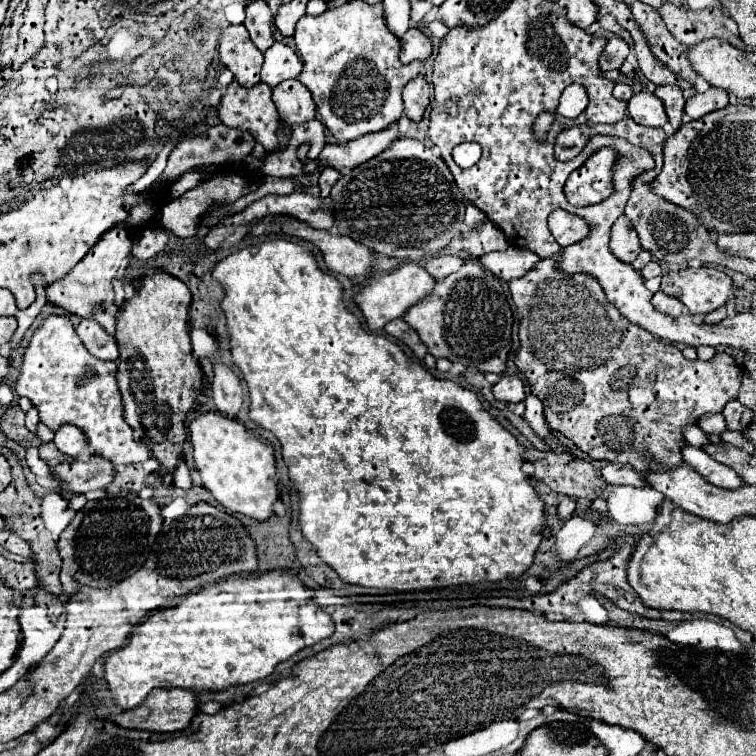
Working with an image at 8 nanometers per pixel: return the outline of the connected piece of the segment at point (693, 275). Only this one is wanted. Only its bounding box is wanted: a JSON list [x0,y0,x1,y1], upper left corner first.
[661,267,735,315]

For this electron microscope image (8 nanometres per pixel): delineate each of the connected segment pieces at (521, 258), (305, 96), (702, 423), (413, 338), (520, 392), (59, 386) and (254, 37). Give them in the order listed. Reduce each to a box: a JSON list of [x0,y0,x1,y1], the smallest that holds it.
[[479,245,539,281],[273,81,315,125],[699,413,727,435],[385,319,427,359],[493,375,525,403],[15,315,151,463],[243,1,273,53]]

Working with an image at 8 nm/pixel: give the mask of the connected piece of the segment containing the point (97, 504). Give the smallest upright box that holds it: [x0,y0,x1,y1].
[57,493,161,589]

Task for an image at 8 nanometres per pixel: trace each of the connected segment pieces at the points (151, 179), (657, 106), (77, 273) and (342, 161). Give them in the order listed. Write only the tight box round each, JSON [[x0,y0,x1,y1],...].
[[128,143,173,193],[629,91,667,127],[47,227,131,317],[305,123,399,173]]

